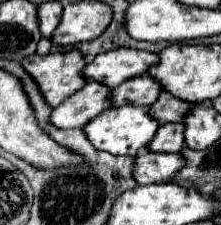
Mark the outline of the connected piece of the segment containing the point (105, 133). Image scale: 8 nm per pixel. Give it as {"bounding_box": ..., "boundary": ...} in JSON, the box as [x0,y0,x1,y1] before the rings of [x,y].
{"bounding_box":[84,107,158,157],"boundary":[[[108,107],[100,115],[96,115],[92,121],[84,125],[84,135],[98,151],[108,151],[112,155],[130,155],[134,157],[138,149],[144,149],[150,137],[154,137],[154,131],[158,129],[158,121],[150,119],[148,107]]]}

